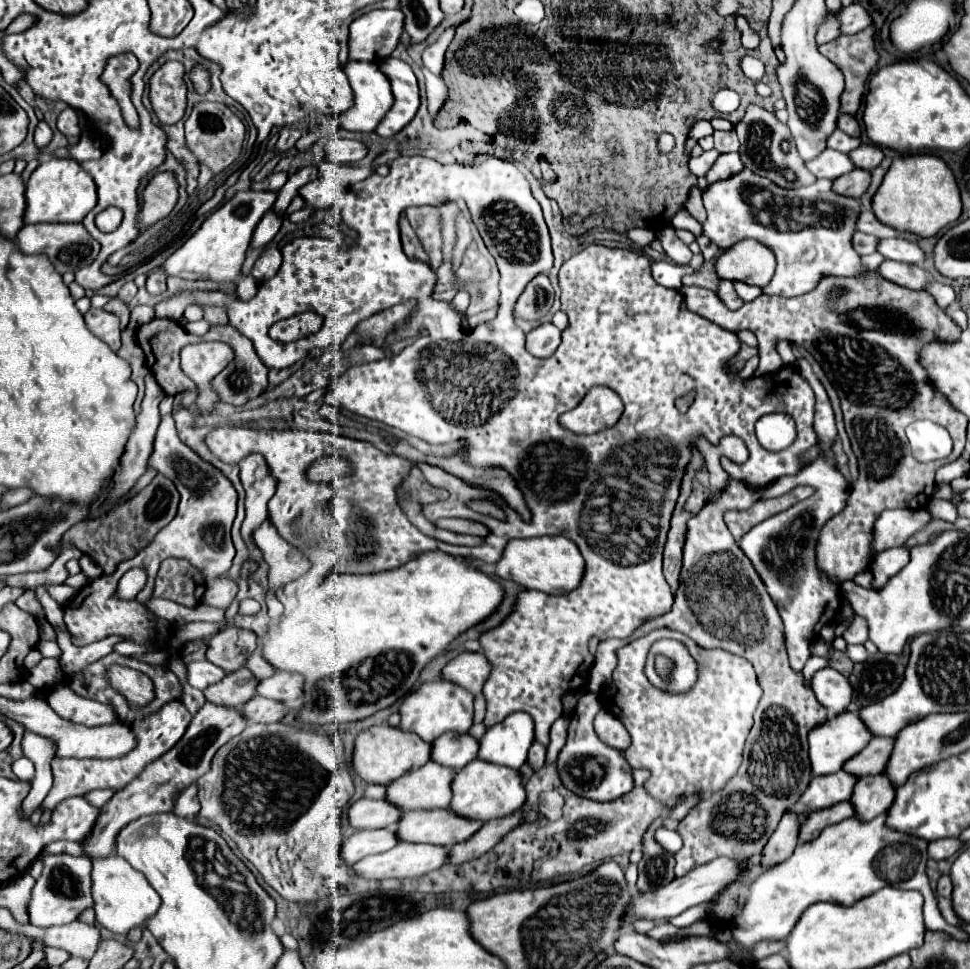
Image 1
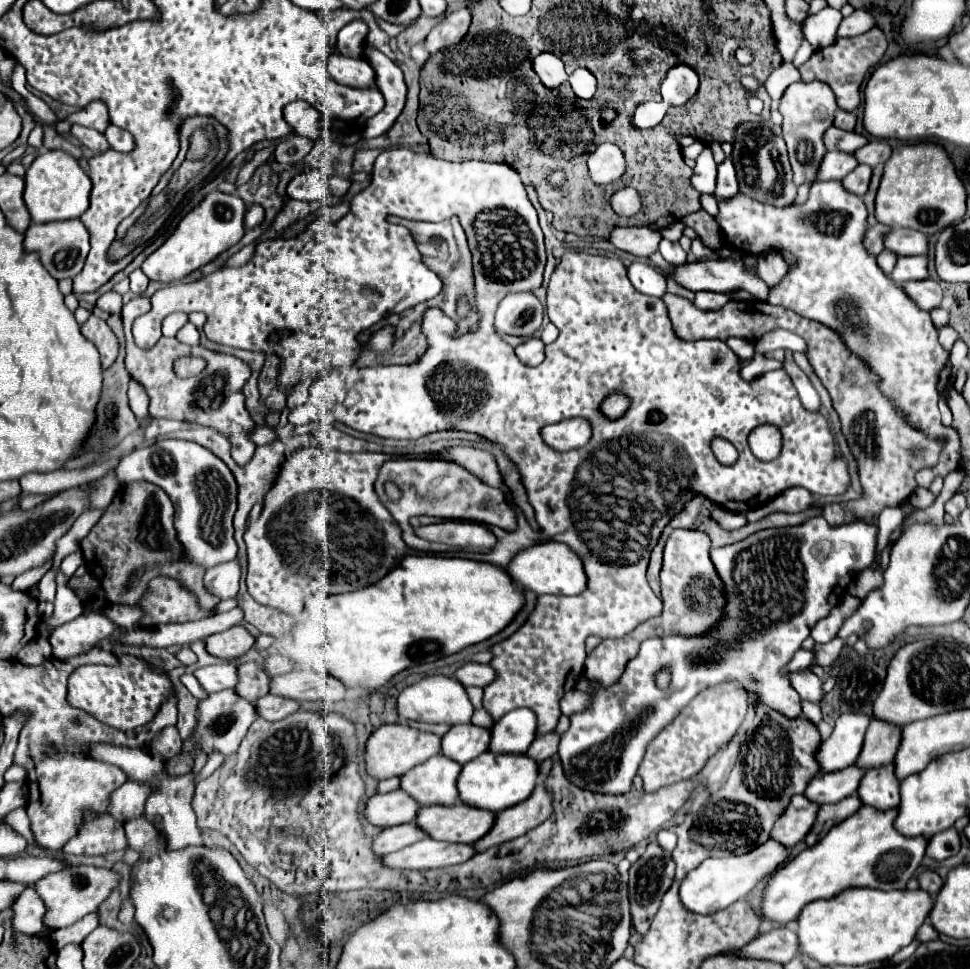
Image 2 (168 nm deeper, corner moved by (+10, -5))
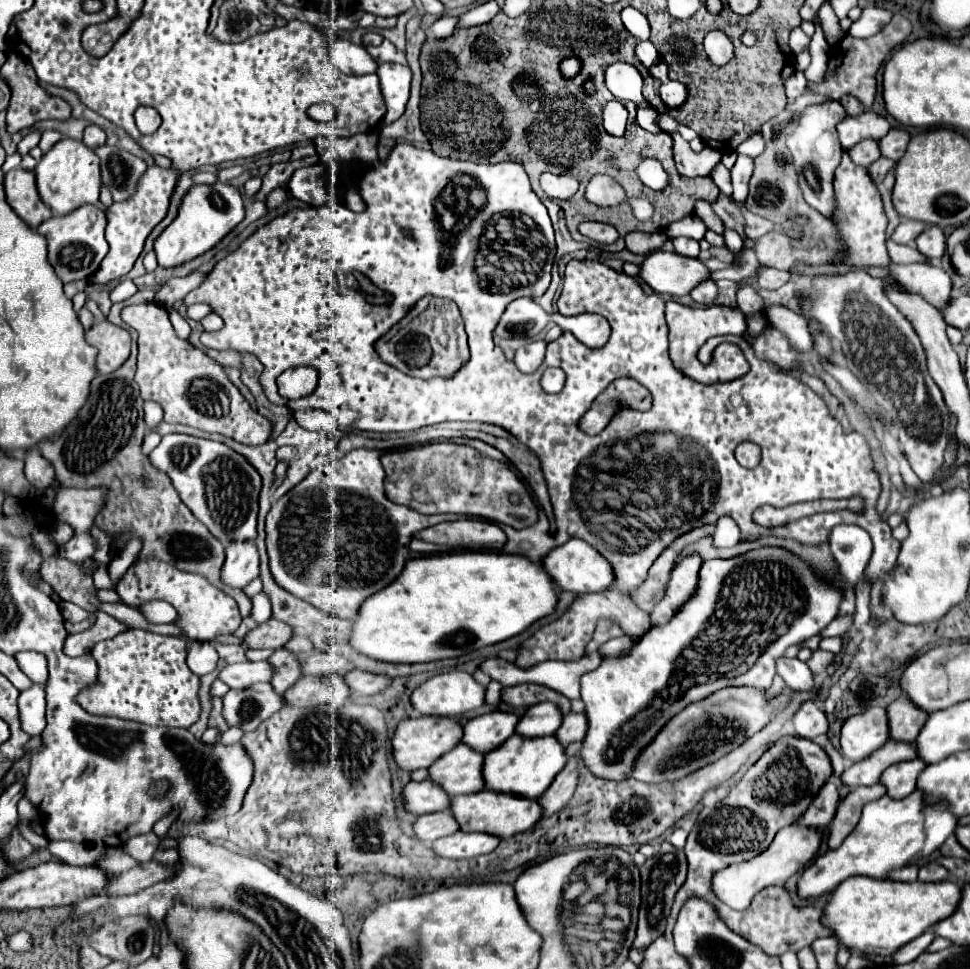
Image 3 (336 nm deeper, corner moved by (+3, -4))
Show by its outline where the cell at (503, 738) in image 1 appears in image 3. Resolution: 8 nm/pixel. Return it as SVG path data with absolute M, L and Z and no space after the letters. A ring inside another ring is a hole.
M537 703L525 711L521 717L515 733L545 737L553 735L563 723L563 713L559 711L557 703Z

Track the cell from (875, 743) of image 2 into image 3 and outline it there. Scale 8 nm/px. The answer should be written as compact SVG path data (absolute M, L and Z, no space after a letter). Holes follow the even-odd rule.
M901 695L897 701L893 701L887 707L887 715L891 739L897 741L915 741L919 731L923 729L923 723L927 721L927 713L919 711L919 707L915 707L915 703L907 699L907 695Z

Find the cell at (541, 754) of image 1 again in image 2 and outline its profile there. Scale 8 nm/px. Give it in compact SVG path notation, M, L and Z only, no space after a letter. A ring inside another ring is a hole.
M548 732L544 736L538 736L534 738L534 742L530 744L526 756L530 756L532 760L536 762L542 762L546 758L550 758L552 754L558 752L558 742L560 742L560 736L556 736L554 732Z

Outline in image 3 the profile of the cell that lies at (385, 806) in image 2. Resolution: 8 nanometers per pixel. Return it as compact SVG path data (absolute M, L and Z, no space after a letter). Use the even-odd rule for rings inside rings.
M431 779L411 781L405 785L405 807L415 815L445 811L449 805L451 797L443 791L443 787L431 783Z

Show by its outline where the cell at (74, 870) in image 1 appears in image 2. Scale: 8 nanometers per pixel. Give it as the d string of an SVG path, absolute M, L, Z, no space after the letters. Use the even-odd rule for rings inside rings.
M66 866L60 872L50 872L44 878L34 882L34 890L44 902L46 914L42 922L48 928L66 928L68 924L78 922L90 912L96 912L96 908L108 898L108 894L118 886L118 874L108 868L96 868L96 866Z

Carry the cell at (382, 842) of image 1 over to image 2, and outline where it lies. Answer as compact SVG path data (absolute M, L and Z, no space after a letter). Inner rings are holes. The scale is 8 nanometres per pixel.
M400 824L392 828L384 828L374 840L372 840L372 852L376 856L384 856L390 852L396 852L408 844L414 844L424 838L424 832L416 824Z

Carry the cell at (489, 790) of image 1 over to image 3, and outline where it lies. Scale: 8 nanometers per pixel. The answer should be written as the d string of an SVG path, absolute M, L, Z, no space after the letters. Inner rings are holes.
M515 733L501 747L485 755L485 767L483 767L485 787L499 793L539 799L545 793L545 789L553 783L555 775L565 767L565 763L567 763L565 747L559 743L559 739L555 739L555 735L525 737Z

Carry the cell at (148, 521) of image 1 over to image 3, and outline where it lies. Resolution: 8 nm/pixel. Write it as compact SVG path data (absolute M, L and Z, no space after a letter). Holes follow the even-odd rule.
M151 289L138 290L128 300L115 303L107 319L111 323L128 329L132 337L131 354L127 361L109 375L97 375L91 381L91 393L87 403L79 409L79 415L67 425L67 431L59 439L39 443L39 453L53 463L57 481L65 487L105 487L107 499L95 517L95 525L105 533L113 533L119 539L117 547L133 537L143 539L143 551L139 557L159 557L171 565L177 565L181 571L197 569L195 573L205 575L215 587L231 595L241 609L241 617L249 617L251 599L243 589L227 587L221 583L221 567L225 559L225 549L219 539L215 539L203 523L199 523L193 513L183 505L179 493L175 491L171 479L151 465L149 457L141 453L141 443L145 437L145 419L143 419L143 399L139 395L139 385L133 381L138 355L138 333L129 329L119 313L125 305L154 301L155 292Z

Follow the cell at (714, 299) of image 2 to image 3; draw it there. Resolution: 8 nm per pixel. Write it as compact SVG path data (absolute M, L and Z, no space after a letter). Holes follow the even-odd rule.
M705 279L703 283L695 285L689 295L691 295L691 299L693 299L695 303L707 305L707 303L711 303L711 301L717 297L717 287L715 287L713 281L707 281L707 279Z

